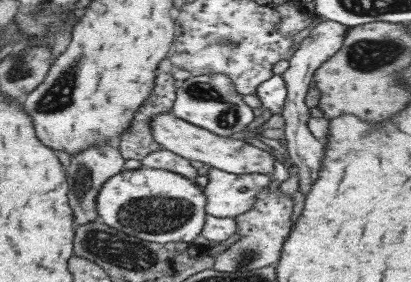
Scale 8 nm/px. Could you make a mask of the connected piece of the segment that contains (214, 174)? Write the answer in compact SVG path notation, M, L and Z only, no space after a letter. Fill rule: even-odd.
M209 168L206 173L207 184L202 188L205 195L205 212L217 218L231 218L247 212L253 206L257 194L269 186L271 178L266 174L233 174L217 168Z

